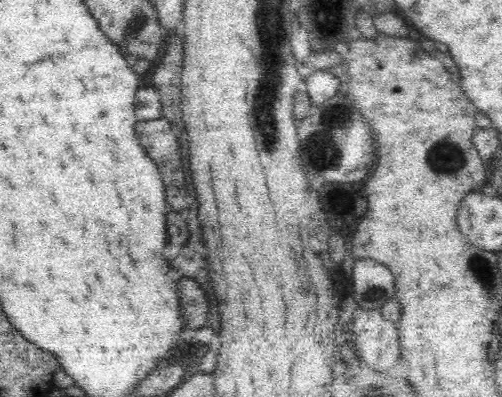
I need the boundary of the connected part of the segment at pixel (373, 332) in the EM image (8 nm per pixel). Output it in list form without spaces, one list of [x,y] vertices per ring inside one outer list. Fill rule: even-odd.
[[[358,307],[353,314],[354,320],[348,329],[355,332],[355,342],[349,348],[349,353],[362,357],[363,361],[373,371],[386,372],[400,363],[399,340],[397,340],[396,324],[382,317],[376,309],[363,309]]]

